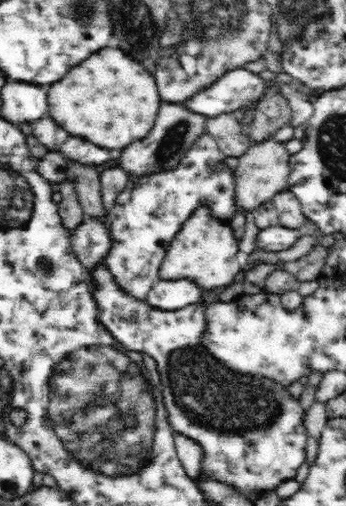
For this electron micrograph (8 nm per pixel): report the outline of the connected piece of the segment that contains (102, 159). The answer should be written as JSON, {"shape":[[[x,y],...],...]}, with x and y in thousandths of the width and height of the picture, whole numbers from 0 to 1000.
{"shape":[[[199,267],[173,294],[188,310],[231,322],[260,324],[269,330],[301,330],[321,324],[315,294],[295,294],[295,289],[266,287],[260,277],[231,271]]]}

